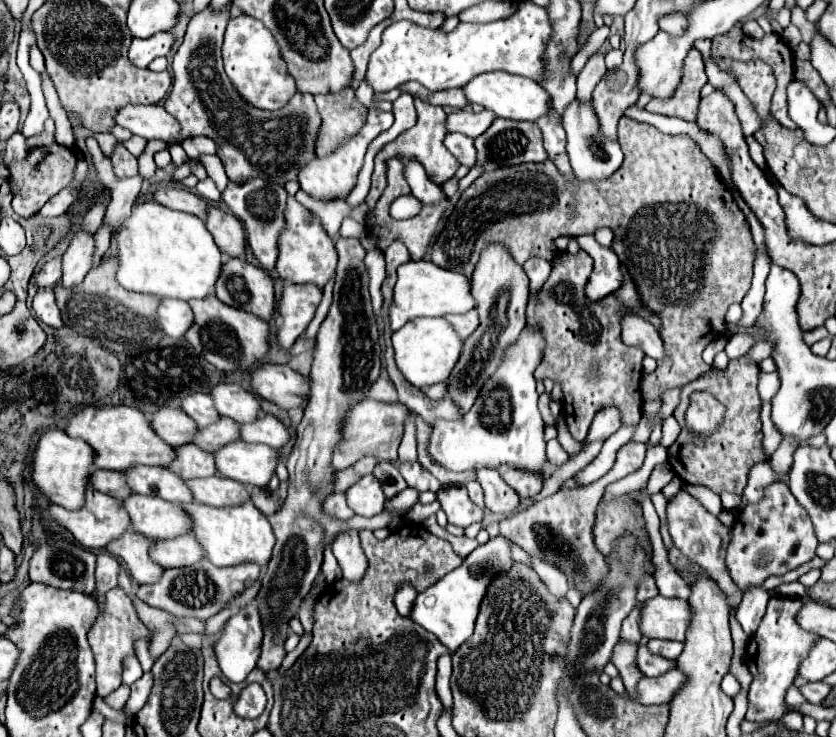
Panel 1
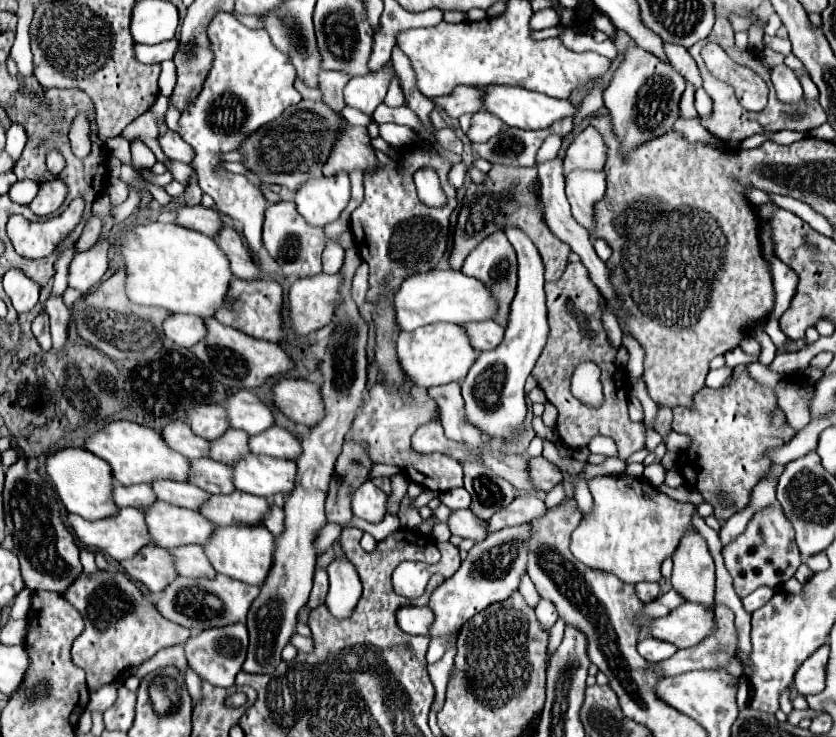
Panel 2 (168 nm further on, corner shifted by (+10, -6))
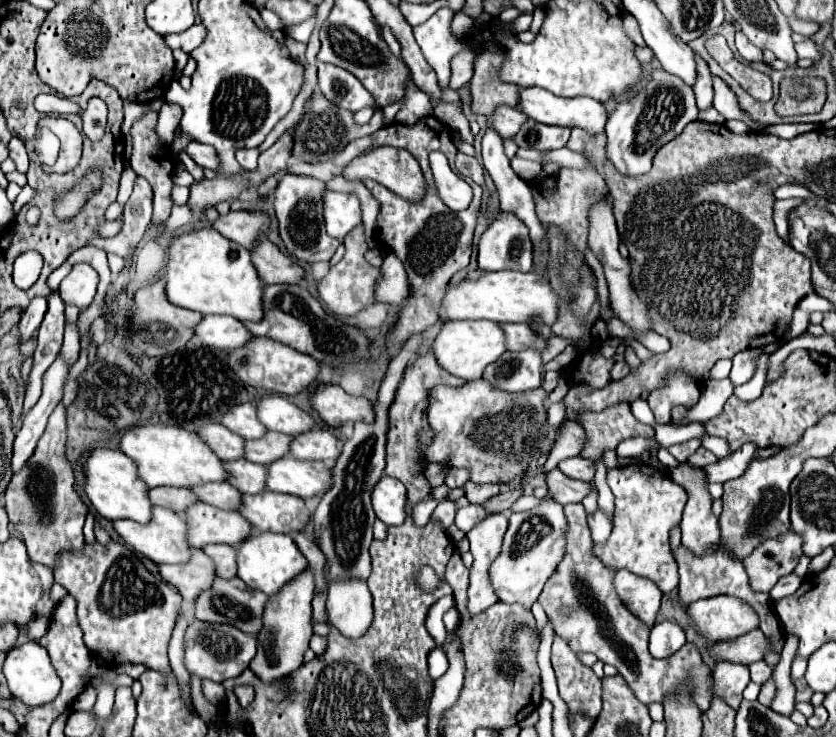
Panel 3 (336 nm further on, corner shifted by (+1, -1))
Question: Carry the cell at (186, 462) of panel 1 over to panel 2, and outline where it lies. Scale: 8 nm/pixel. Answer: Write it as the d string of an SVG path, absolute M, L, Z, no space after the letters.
M210 458L190 460L190 484L210 492L210 494L228 494L234 490L232 468Z

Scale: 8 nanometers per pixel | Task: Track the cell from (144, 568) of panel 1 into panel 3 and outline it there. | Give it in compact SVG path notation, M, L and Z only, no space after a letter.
M193 549L193 559L189 563L159 565L159 573L191 603L199 597L199 593L211 589L211 581L217 577L215 563L201 549Z

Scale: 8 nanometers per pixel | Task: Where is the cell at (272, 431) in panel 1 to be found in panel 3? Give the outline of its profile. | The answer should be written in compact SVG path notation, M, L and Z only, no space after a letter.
M313 429L293 439L291 455L303 461L337 461L341 453L341 447L337 445L339 439L333 433L325 429Z

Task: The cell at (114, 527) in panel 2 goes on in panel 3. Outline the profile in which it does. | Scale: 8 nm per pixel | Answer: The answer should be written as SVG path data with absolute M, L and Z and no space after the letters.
M155 507L153 519L149 525L141 525L141 523L123 519L123 521L115 521L113 527L129 549L153 559L155 563L183 563L183 561L191 559L191 547L187 543L187 521L183 521L183 517L177 515L175 511Z

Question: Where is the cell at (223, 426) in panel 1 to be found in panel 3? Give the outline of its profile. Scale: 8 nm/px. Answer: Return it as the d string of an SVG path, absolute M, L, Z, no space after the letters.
M269 431L265 437L245 443L245 459L269 465L275 459L285 457L289 453L289 445L291 445L291 435Z

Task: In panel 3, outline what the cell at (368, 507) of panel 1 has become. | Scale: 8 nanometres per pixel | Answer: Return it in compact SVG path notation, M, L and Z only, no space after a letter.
M383 475L373 489L373 509L385 525L401 525L405 521L407 491L405 485L393 477Z

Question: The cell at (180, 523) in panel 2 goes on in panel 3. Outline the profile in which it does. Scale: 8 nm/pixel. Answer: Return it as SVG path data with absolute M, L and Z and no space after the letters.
M207 503L193 505L183 517L189 523L187 539L191 547L203 547L209 543L227 543L237 547L253 533L253 527L239 511L225 511Z

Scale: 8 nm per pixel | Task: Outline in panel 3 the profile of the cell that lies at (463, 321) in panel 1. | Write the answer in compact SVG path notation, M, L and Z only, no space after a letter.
M511 323L501 325L507 337L507 349L509 351L523 351L523 349L539 349L539 353L547 347L547 339L539 337L529 323Z

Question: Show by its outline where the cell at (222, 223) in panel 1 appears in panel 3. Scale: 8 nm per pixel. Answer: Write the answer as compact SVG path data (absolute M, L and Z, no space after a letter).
M263 237L259 245L255 245L255 249L251 251L251 259L259 271L261 281L267 285L275 285L275 283L299 285L305 277L305 269L289 255L281 253L279 247L273 245L267 237Z

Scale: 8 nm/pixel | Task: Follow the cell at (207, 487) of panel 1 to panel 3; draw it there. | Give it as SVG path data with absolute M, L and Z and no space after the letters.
M265 491L259 495L243 495L243 507L239 513L255 525L257 531L291 533L291 529L307 527L311 513L305 501L295 495L281 495Z

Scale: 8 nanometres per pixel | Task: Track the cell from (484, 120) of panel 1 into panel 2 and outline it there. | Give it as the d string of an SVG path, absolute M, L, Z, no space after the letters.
M480 110L472 116L472 126L466 132L466 136L470 138L470 142L486 142L494 134L498 134L502 128L504 124L500 122L500 118L488 114L486 110Z

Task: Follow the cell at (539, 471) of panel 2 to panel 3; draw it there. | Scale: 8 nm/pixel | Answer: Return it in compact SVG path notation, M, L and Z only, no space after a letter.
M571 457L559 463L559 469L573 479L581 479L581 481L593 481L595 477L595 461L591 459L583 459L583 457Z

